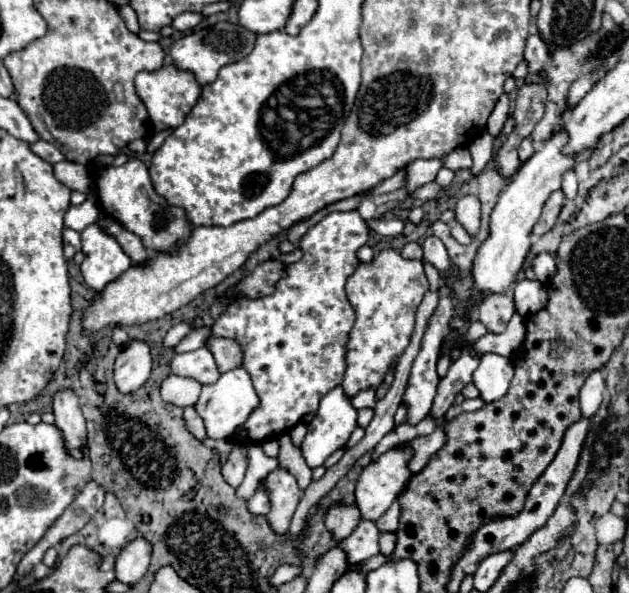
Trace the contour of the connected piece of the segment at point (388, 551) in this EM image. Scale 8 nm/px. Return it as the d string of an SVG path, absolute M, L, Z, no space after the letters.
M384 531L380 533L380 551L386 557L392 557L392 551L396 547L396 533L394 531Z

